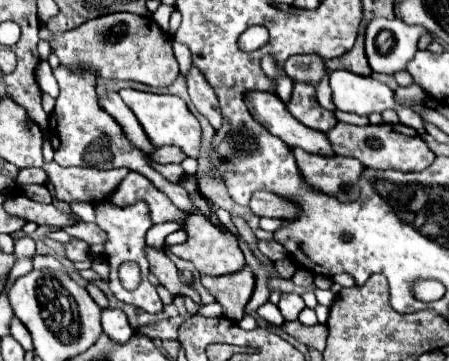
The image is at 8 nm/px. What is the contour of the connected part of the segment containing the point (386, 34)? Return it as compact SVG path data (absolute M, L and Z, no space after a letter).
M399 18L371 20L365 32L365 50L373 72L393 76L395 72L405 70L419 50L417 42L423 34L431 32L423 26L409 26Z

